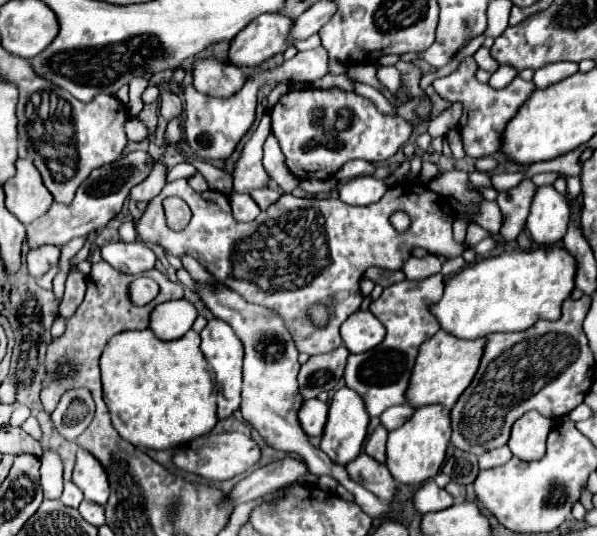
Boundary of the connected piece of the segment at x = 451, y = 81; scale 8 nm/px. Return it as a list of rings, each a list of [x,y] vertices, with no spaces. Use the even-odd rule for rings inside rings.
[[[463,59],[451,75],[435,79],[433,87],[445,101],[463,105],[463,117],[459,121],[459,131],[463,135],[465,153],[469,157],[487,157],[487,155],[493,155],[493,153],[501,151],[503,131],[505,131],[507,123],[517,115],[519,107],[531,97],[531,93],[537,87],[535,87],[533,81],[523,81],[521,77],[517,77],[517,81],[513,81],[505,89],[493,89],[487,83],[477,81],[477,77],[475,77],[477,69],[479,67],[473,59]],[[470,108],[472,109],[470,110]]]

